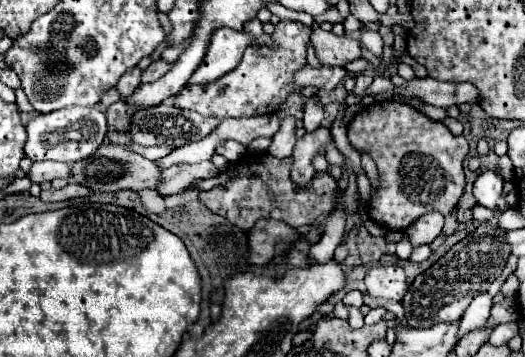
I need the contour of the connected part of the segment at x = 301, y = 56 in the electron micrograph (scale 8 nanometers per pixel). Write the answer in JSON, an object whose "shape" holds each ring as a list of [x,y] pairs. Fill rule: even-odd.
{"shape":[[[278,22],[272,38],[276,40],[276,48],[270,50],[268,46],[260,48],[246,48],[242,62],[234,74],[226,74],[222,82],[214,82],[214,86],[186,86],[176,96],[174,106],[198,110],[202,116],[214,116],[218,120],[224,118],[246,118],[246,116],[260,116],[260,114],[274,114],[278,106],[286,100],[286,96],[294,90],[294,72],[306,64],[306,46],[310,42],[312,30],[300,22]],[[262,54],[276,54],[276,62],[270,56]]]}

